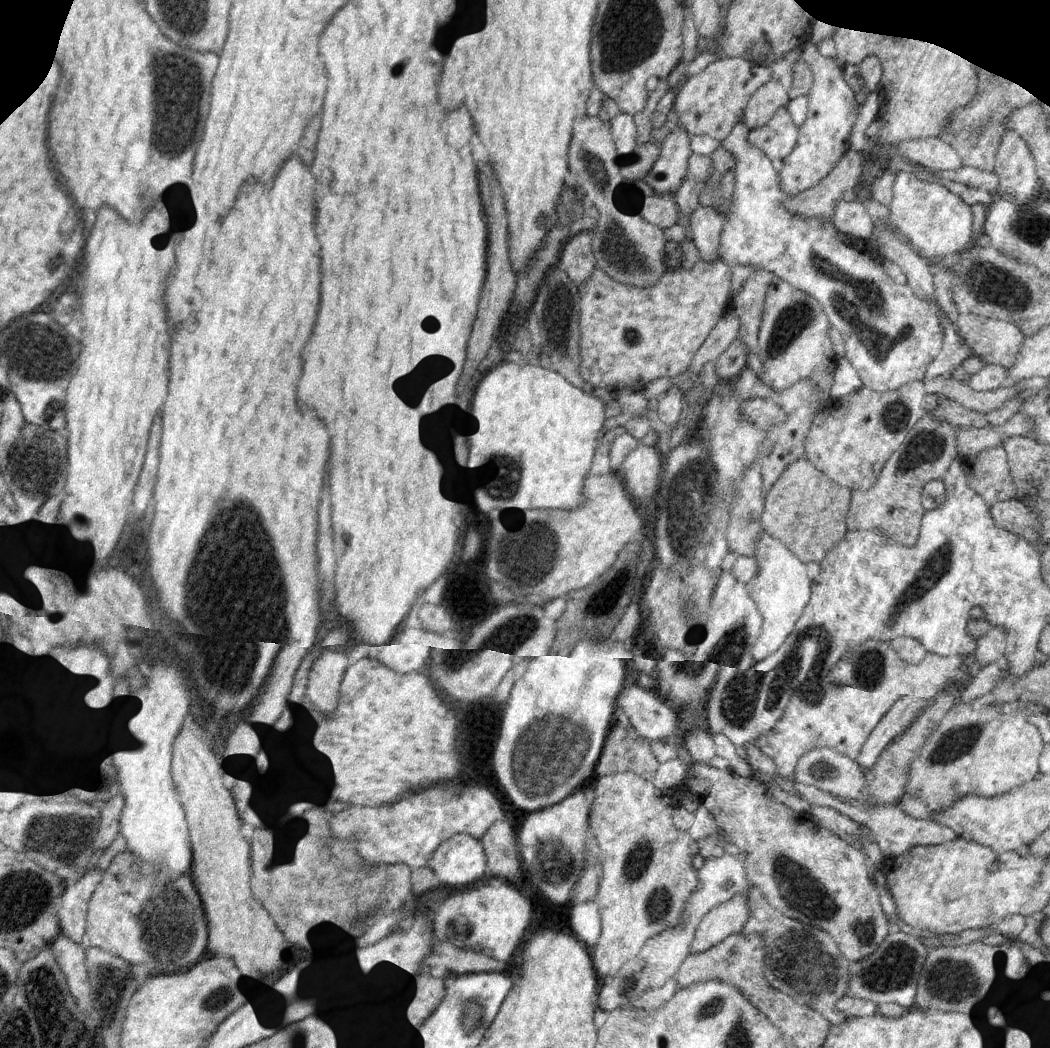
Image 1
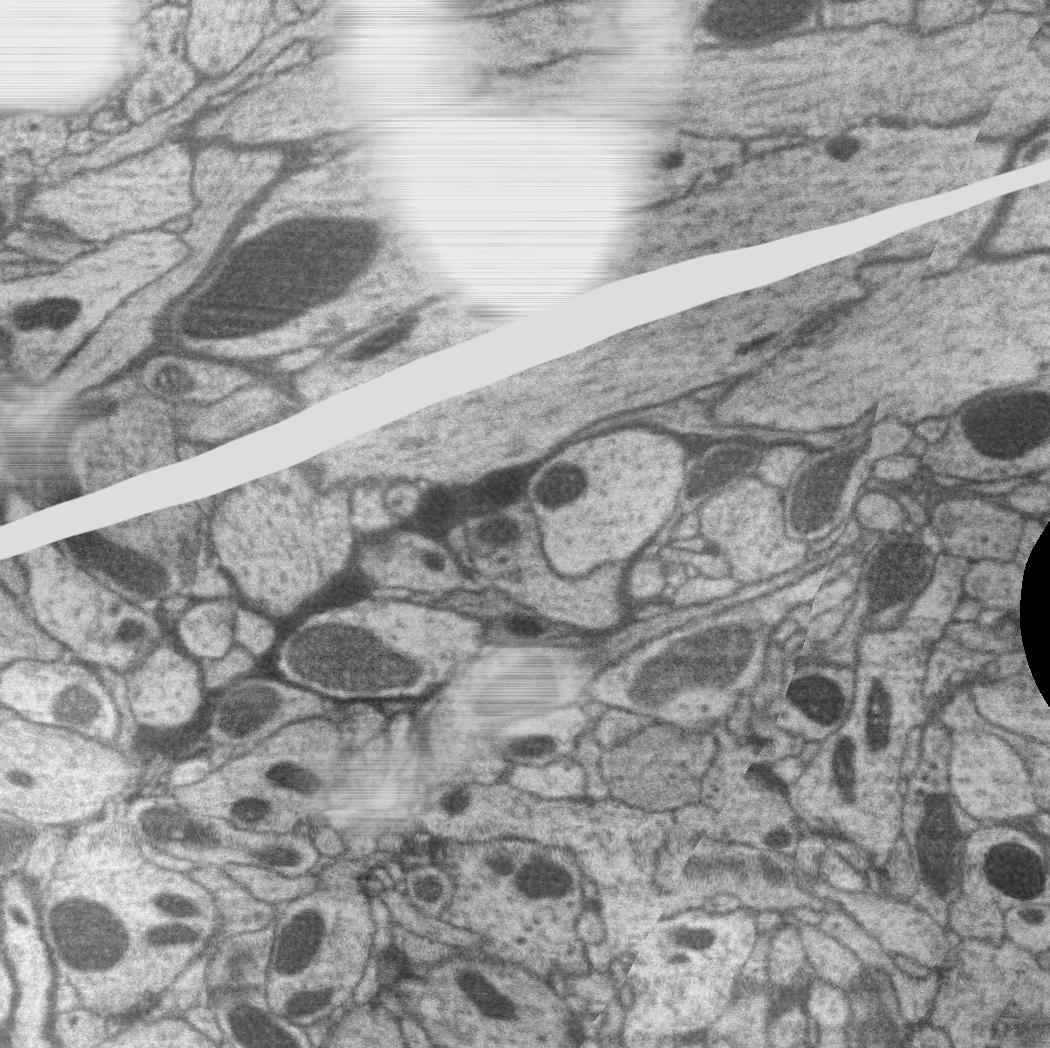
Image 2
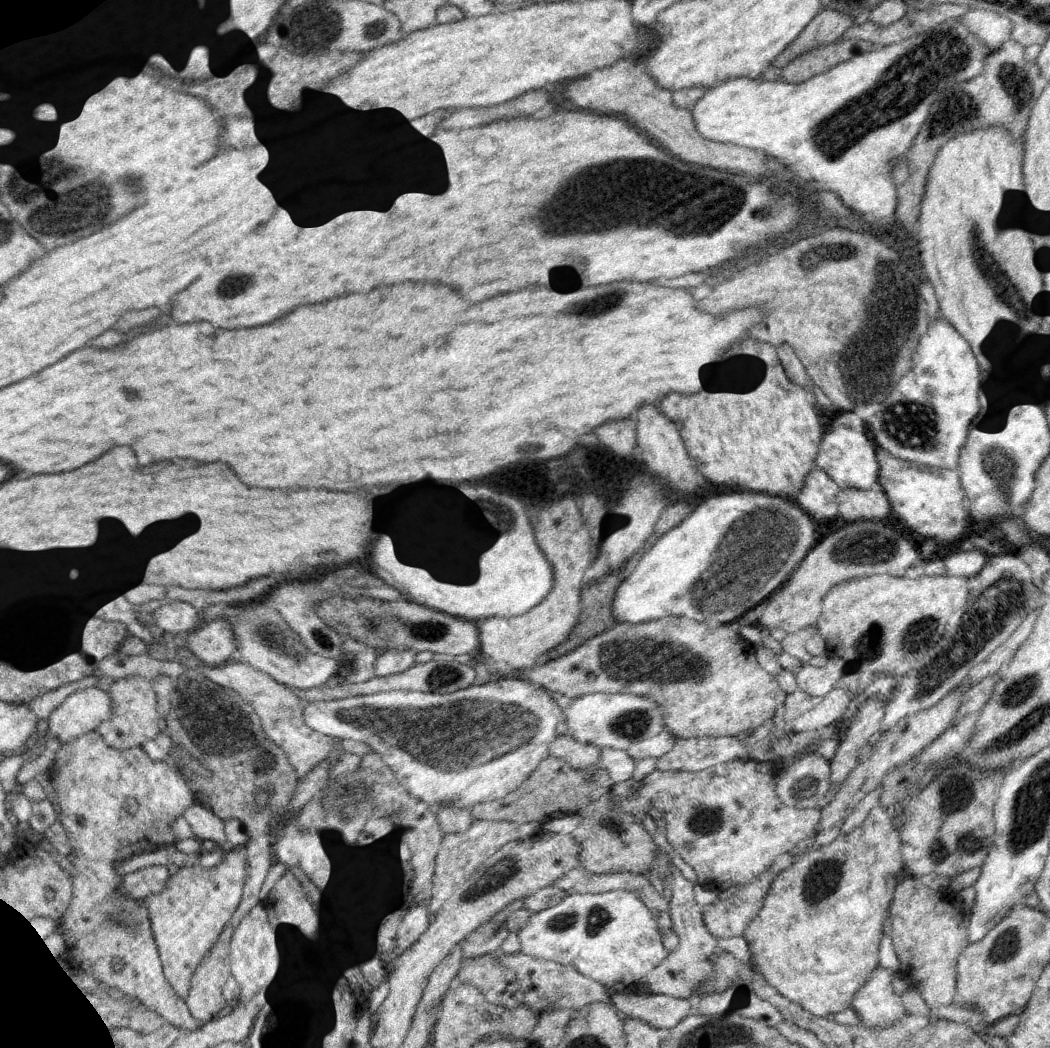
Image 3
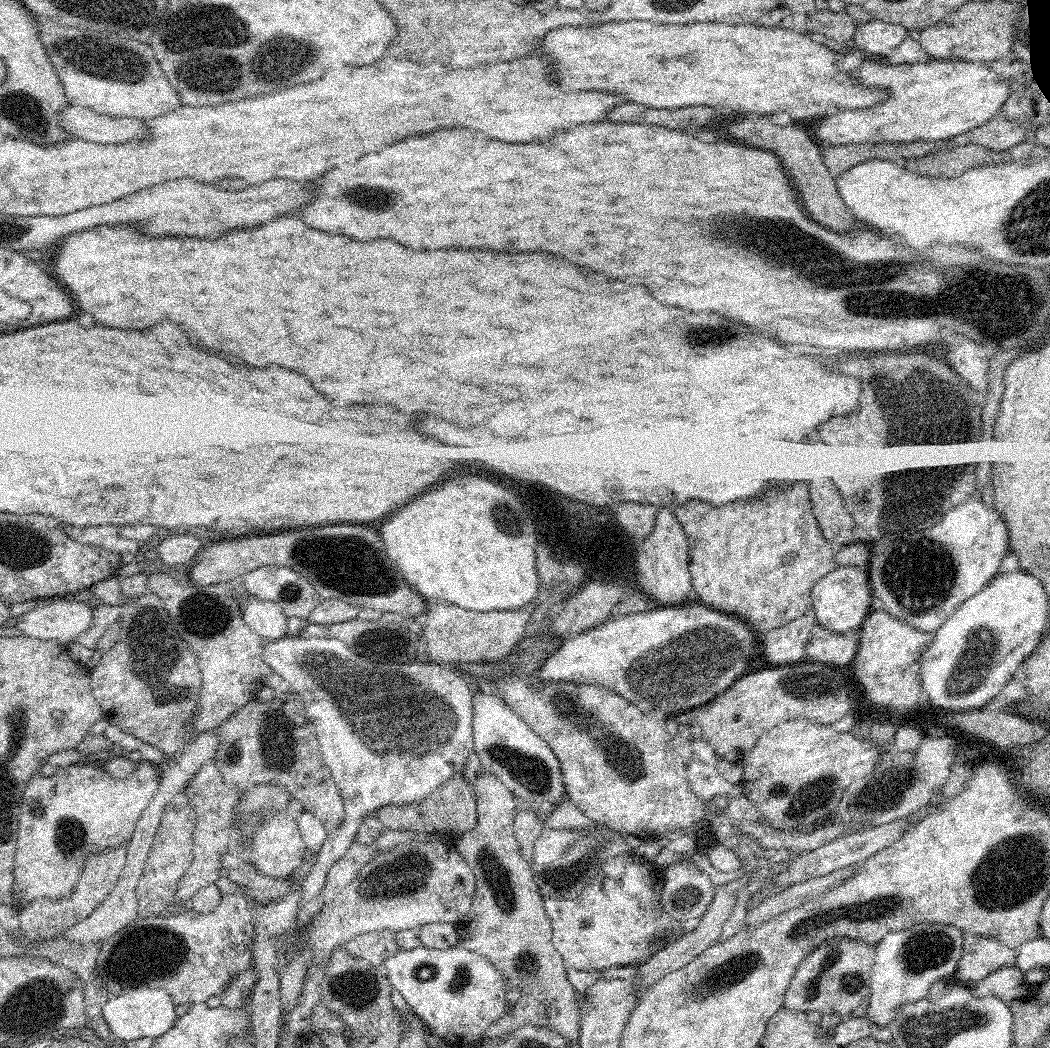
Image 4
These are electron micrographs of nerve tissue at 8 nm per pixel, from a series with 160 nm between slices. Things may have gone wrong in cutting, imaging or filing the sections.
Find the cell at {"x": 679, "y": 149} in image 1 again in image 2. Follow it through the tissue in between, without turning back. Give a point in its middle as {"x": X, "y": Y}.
{"x": 875, "y": 511}

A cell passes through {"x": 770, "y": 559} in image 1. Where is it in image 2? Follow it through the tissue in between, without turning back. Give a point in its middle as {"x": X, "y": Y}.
{"x": 565, "y": 779}

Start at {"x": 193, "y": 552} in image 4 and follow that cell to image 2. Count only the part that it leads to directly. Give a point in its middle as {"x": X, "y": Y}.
{"x": 895, "y": 469}

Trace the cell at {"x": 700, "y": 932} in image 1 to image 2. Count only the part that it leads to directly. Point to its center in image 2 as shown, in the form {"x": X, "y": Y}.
{"x": 266, "y": 885}

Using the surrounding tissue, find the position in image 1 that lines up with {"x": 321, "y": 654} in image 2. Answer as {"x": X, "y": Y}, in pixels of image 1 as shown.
{"x": 546, "y": 760}

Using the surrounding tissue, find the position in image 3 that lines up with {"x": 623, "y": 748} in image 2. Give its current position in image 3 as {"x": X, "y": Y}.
{"x": 569, "y": 755}

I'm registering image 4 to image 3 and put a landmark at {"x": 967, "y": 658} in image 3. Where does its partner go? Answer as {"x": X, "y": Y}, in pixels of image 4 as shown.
{"x": 869, "y": 817}

